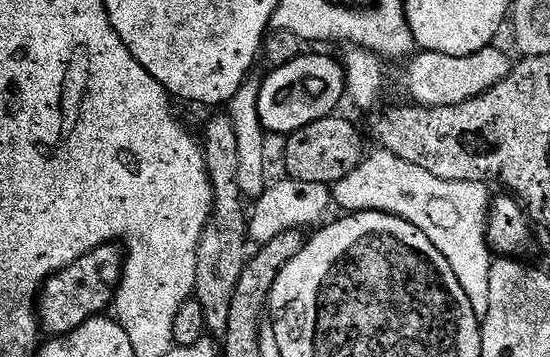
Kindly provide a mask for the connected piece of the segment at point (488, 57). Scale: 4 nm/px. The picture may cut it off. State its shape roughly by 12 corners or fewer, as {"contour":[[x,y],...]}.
{"contour":[[498,47],[418,52],[405,85],[418,105],[458,105],[510,71]]}

